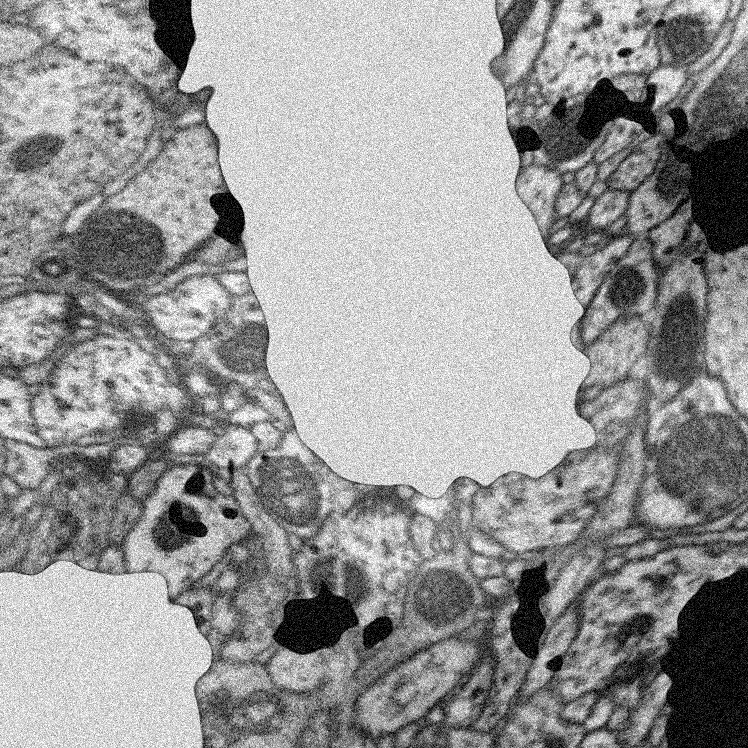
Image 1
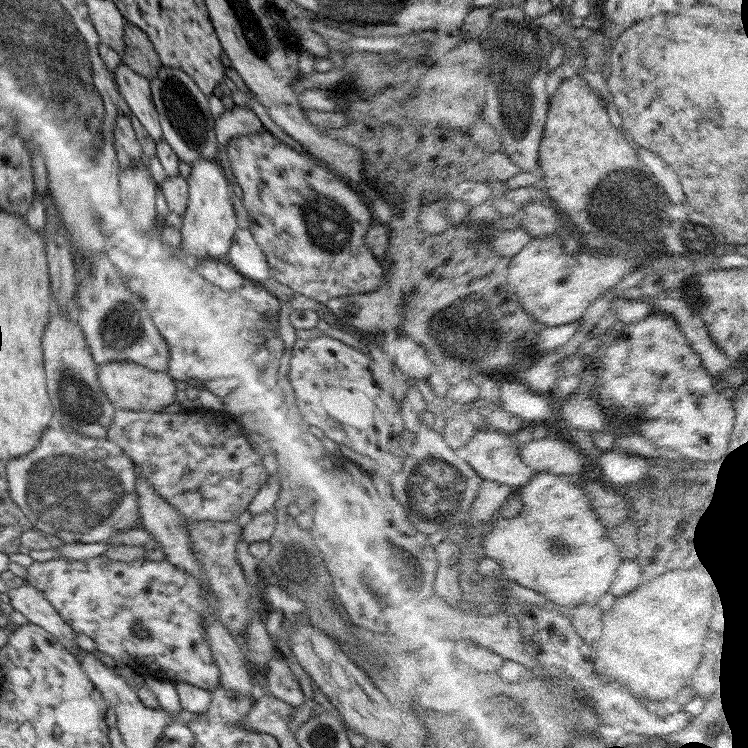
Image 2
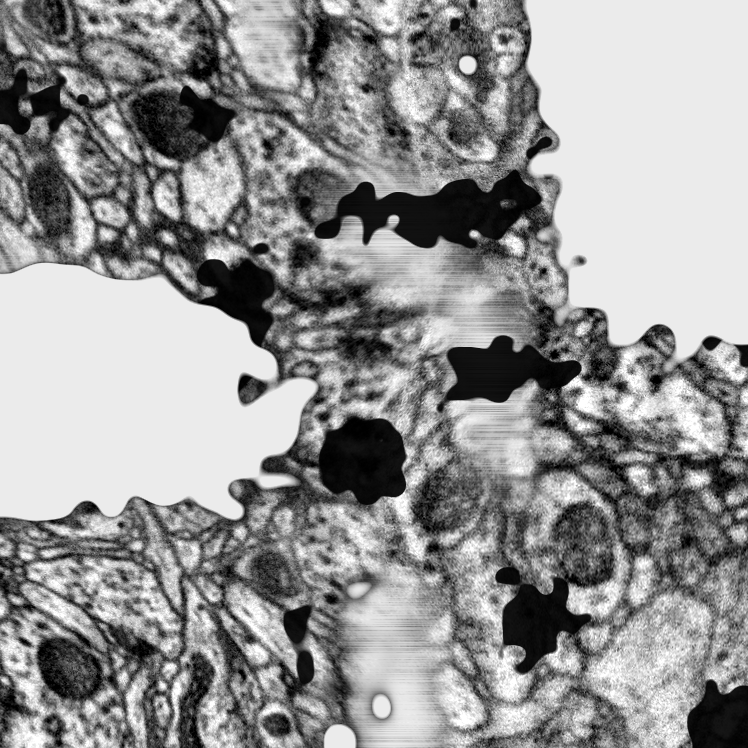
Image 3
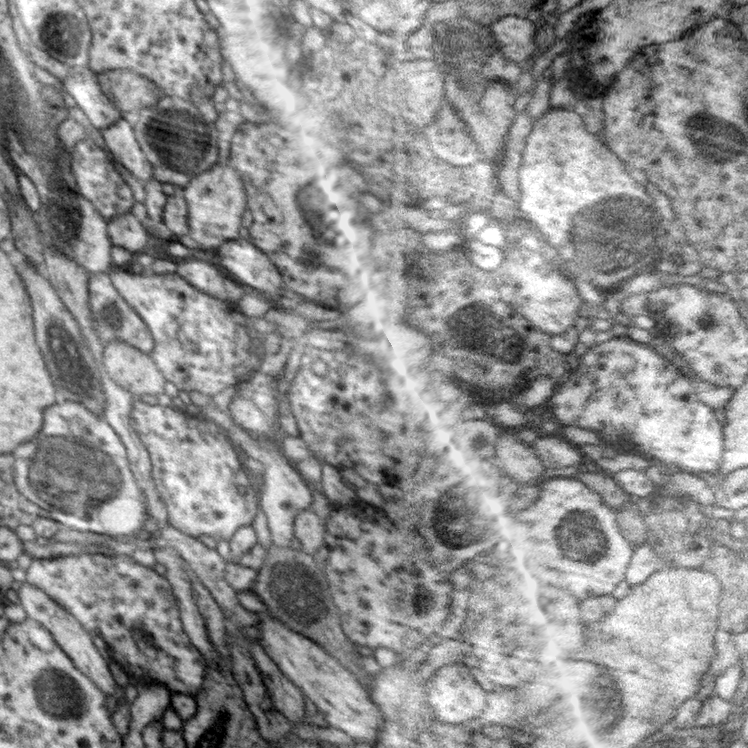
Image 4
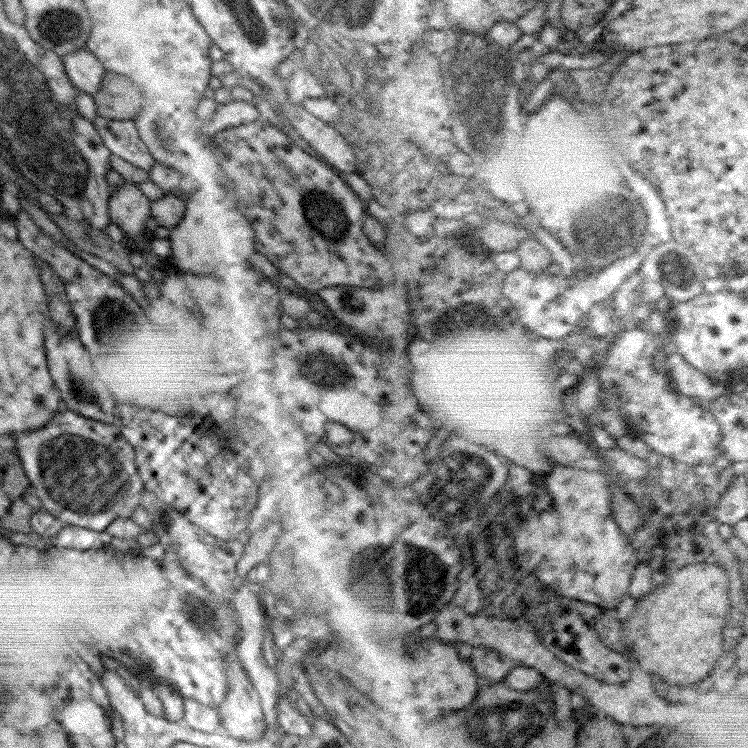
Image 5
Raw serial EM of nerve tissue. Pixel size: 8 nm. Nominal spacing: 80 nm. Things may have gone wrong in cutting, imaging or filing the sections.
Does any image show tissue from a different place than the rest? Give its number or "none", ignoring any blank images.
none

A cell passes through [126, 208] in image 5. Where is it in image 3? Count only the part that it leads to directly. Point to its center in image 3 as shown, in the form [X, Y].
[106, 209]

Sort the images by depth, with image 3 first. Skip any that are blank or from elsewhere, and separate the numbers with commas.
3, 4, 1, 2, 5

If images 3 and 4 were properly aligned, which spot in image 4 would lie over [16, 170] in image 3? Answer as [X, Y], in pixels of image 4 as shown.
[31, 197]

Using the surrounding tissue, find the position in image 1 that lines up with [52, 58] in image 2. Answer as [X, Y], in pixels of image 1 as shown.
[720, 119]

